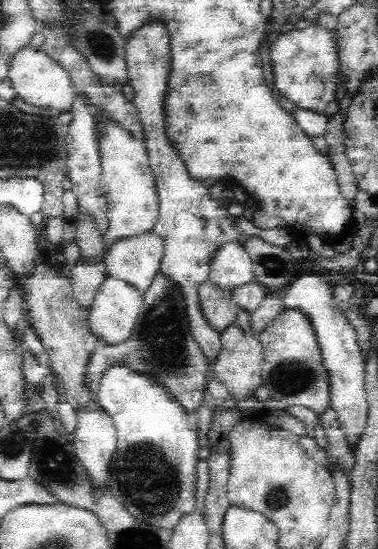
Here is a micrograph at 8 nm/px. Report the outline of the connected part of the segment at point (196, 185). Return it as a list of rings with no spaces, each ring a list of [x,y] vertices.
[[[151,25],[137,31],[133,39],[127,41],[127,67],[129,67],[129,85],[135,91],[133,105],[139,113],[141,129],[143,129],[143,143],[149,153],[151,169],[157,179],[161,215],[153,229],[153,235],[161,239],[165,245],[165,257],[161,265],[161,277],[167,283],[173,283],[181,293],[181,303],[185,305],[185,315],[189,323],[189,331],[195,341],[201,345],[205,355],[215,361],[221,353],[223,341],[221,333],[215,331],[201,309],[199,289],[209,281],[209,271],[213,267],[213,259],[227,243],[237,243],[245,247],[249,243],[249,235],[243,235],[235,227],[235,217],[227,213],[229,203],[221,195],[213,197],[211,189],[203,185],[203,181],[193,179],[189,175],[185,159],[179,155],[177,147],[169,139],[169,115],[167,115],[167,99],[169,99],[169,73],[171,73],[171,55],[169,55],[169,37],[163,25]]]

